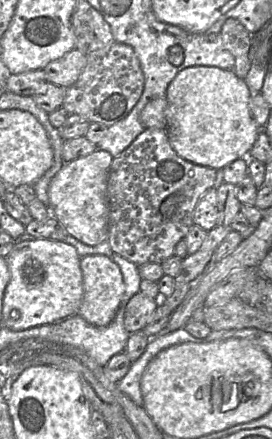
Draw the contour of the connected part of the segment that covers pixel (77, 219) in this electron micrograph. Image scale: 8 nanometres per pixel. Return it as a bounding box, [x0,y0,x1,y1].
[49,150,114,246]

